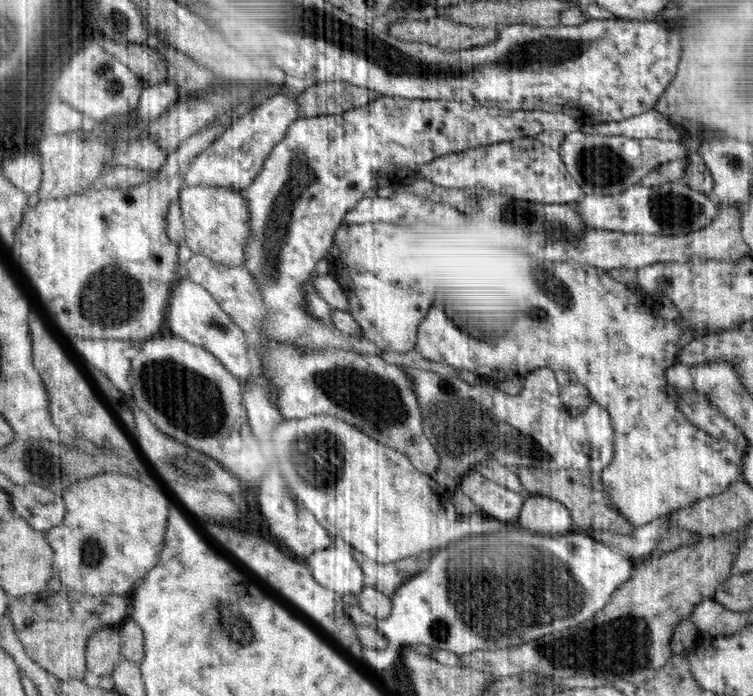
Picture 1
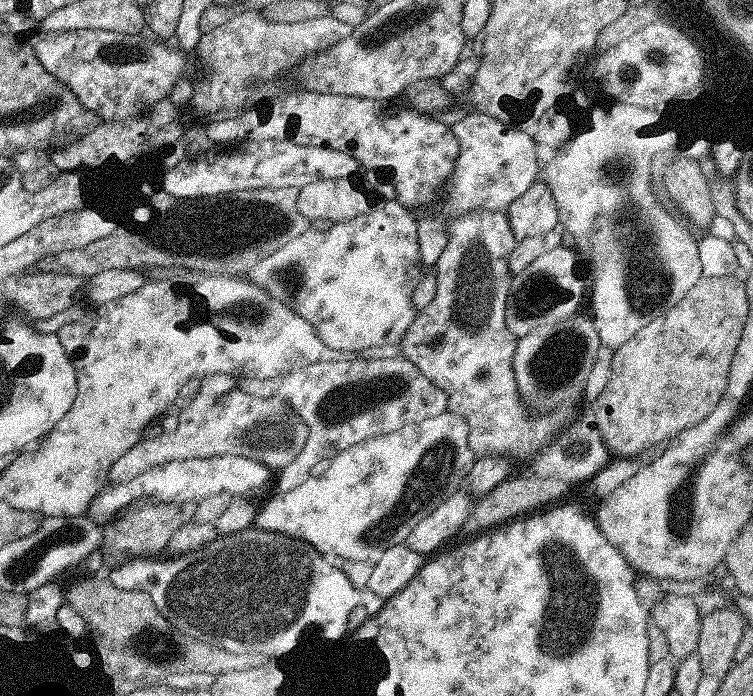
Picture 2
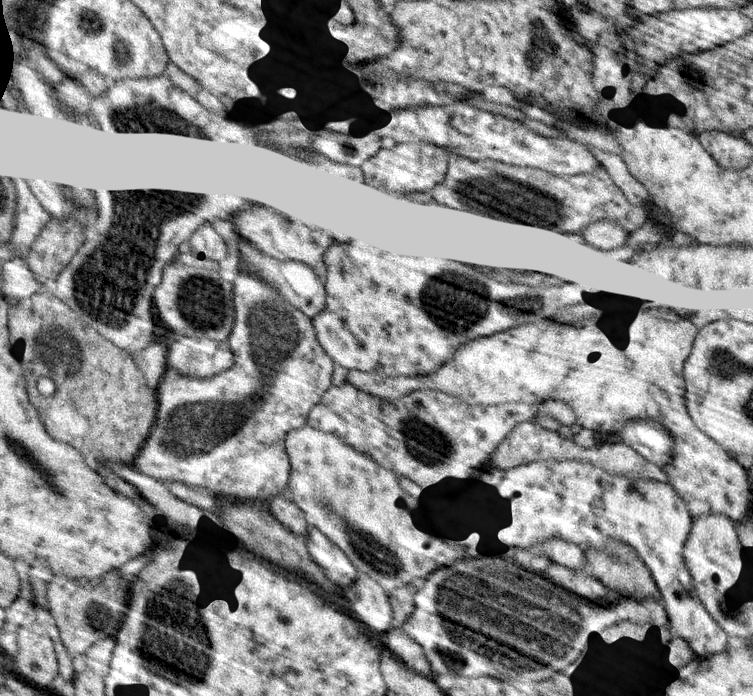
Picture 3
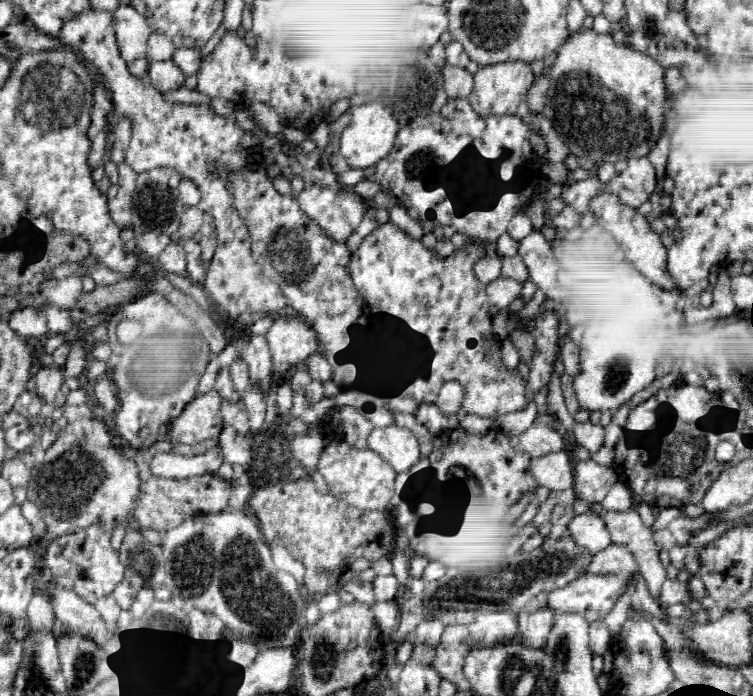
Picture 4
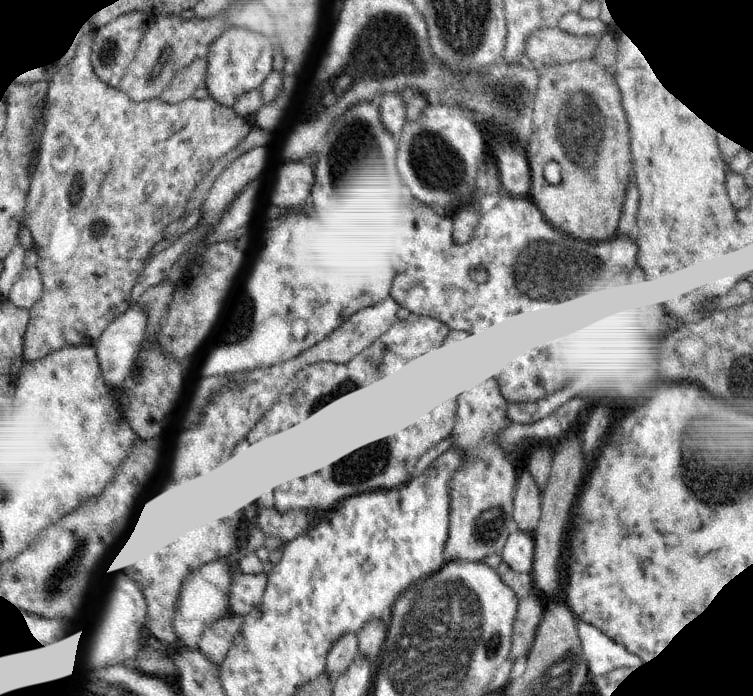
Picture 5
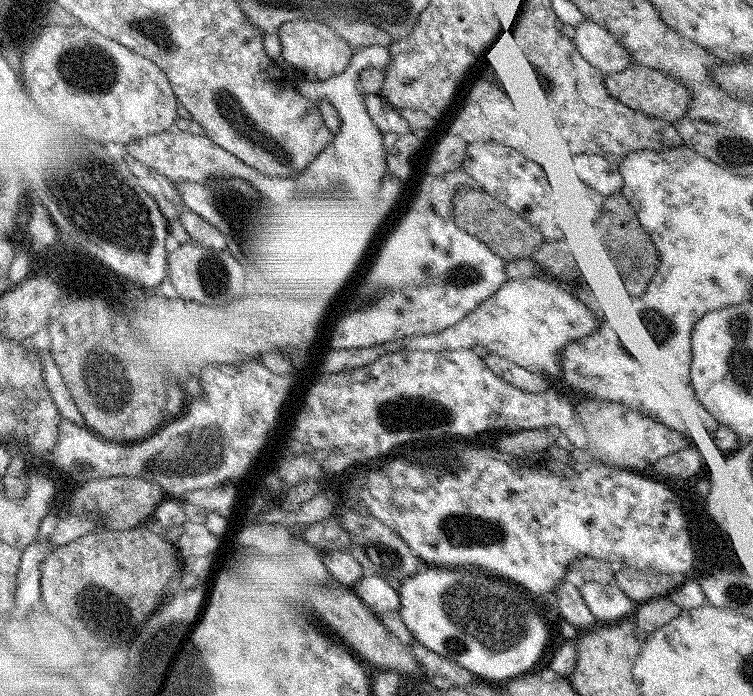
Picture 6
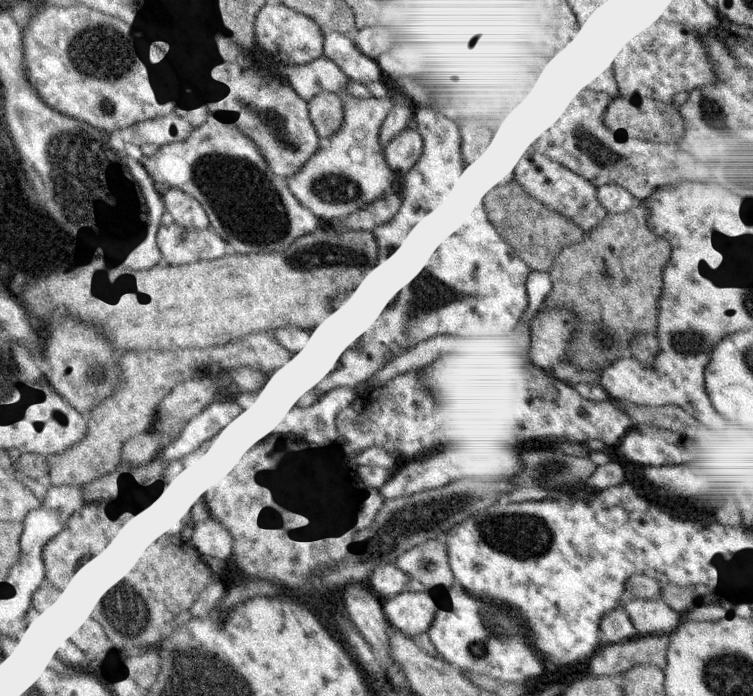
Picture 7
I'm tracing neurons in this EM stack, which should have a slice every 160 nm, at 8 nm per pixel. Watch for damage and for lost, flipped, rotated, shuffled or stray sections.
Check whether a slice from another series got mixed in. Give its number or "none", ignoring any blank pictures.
4

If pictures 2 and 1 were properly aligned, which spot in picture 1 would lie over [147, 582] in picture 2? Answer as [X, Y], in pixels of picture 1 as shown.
[610, 576]

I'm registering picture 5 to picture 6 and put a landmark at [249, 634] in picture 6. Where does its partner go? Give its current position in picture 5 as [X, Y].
[641, 518]

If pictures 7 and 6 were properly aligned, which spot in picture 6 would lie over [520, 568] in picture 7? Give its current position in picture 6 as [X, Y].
[492, 563]

